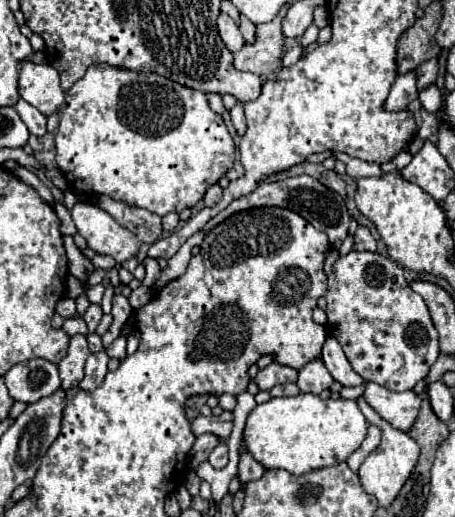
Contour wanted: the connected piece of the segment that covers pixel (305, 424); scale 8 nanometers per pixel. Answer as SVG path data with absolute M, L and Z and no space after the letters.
M298 394L294 398L272 398L266 404L258 404L244 428L244 444L248 450L262 462L266 468L282 468L288 470L290 474L306 474L316 468L326 468L326 466L336 466L344 462L352 452L360 448L360 444L366 438L368 430L368 420L360 412L356 400L344 400L344 398L328 398L322 400L316 394Z

